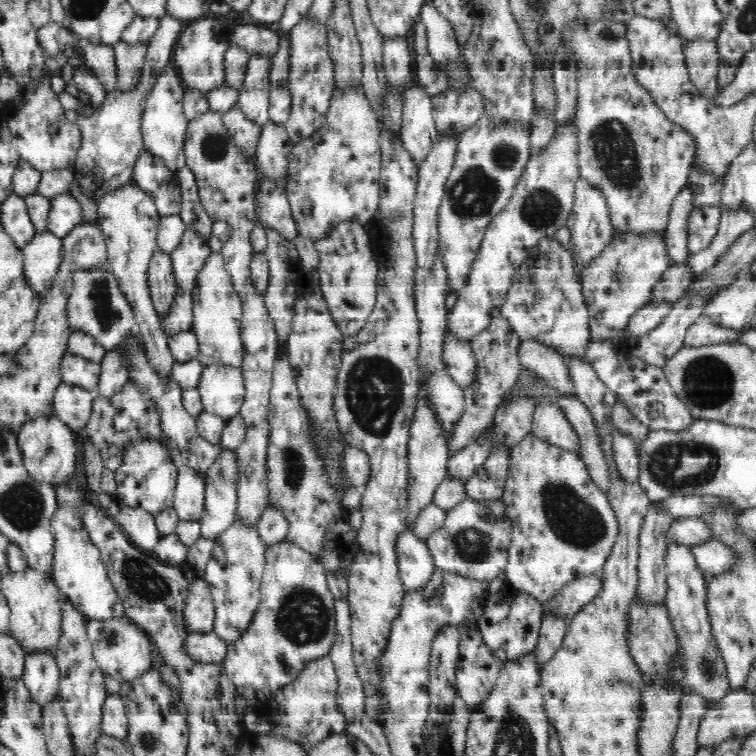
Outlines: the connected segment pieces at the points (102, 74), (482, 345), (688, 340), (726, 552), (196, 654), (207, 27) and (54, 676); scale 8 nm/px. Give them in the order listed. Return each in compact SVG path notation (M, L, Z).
M83 42L80 47L84 58L83 68L98 78L107 93L117 90L118 71L113 45Z
M498 316L491 320L486 331L476 335L470 342L477 362L476 376L472 385L463 389L465 412L459 420L458 427L455 428L454 439L448 444L450 455L475 443L494 423L496 412L524 370L518 357L520 340L521 338L512 330L508 319Z
M698 318L694 324L688 327L683 344L686 346L710 346L720 342L733 342L740 336L740 332L725 330L725 328L713 326L708 318Z
M715 539L700 544L699 547L690 548L695 556L696 563L707 575L730 572L734 558L737 558L737 554L732 548Z
M188 630L184 649L186 649L188 656L195 661L222 664L224 656L228 652L228 643L222 640L214 631L201 634Z
M204 16L188 21L181 30L180 38L176 42L176 50L174 50L174 62L182 84L186 88L210 92L226 85L227 70L224 60L228 48L232 46L232 26L228 24L230 20L224 20L224 18L226 16L218 20Z
M26 655L22 680L30 691L33 702L43 710L59 698L61 675L52 655Z

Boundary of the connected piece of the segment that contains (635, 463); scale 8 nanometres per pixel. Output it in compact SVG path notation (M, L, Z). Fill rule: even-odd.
M613 433L613 452L614 461L616 461L616 469L620 473L620 477L628 483L639 482L639 452L634 445L632 438L618 433Z

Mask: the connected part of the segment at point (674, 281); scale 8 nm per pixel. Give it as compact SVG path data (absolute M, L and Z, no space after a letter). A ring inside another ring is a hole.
M687 260L684 264L670 264L664 271L659 283L652 291L649 302L669 302L674 304L686 295L689 286L696 280L691 273Z

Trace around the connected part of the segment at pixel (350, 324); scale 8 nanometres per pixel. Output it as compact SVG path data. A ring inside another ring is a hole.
M344 220L322 240L316 240L314 247L320 253L318 276L321 294L328 305L336 326L345 336L354 338L366 326L375 307L378 288L379 264L372 253L370 239L365 226L355 220Z

